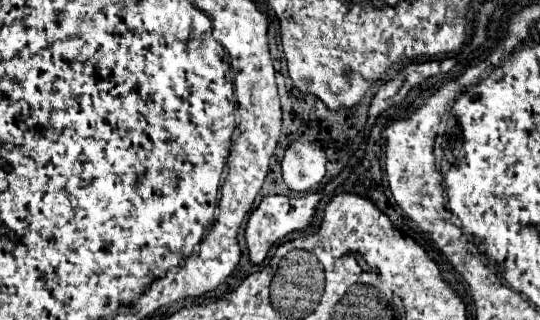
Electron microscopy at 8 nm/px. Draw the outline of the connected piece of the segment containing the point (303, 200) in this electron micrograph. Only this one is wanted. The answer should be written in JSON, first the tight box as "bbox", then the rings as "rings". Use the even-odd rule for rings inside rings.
{"bbox":[246,184,334,264],"rings":[[[328,184],[322,192],[312,192],[306,196],[266,196],[260,206],[252,212],[248,224],[246,224],[246,244],[248,244],[248,256],[254,264],[264,262],[268,250],[282,240],[286,234],[292,232],[302,232],[312,224],[312,218],[316,214],[316,206],[322,198],[322,194],[332,194],[334,192],[334,184]]]}

